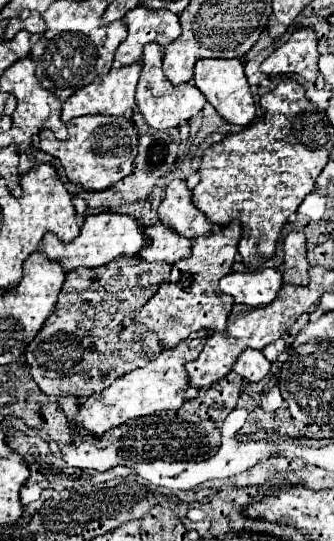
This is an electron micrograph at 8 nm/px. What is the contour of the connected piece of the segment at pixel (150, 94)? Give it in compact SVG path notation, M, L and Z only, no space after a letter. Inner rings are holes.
M149 43L143 49L143 57L141 57L141 79L139 79L139 87L137 87L137 95L135 95L135 103L139 107L139 111L143 113L143 119L149 127L159 129L159 131L169 131L173 127L179 127L183 123L187 123L191 117L195 117L203 105L207 103L205 95L197 89L197 85L193 81L175 87L169 83L169 79L163 75L161 69L161 59L163 59L163 51L161 47Z

